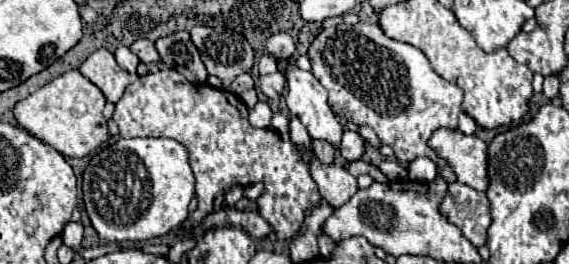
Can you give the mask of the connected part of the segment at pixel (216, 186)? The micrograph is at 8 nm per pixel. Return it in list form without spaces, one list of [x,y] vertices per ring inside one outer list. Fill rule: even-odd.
[[[155,70],[139,76],[125,88],[123,98],[115,104],[113,122],[119,126],[123,138],[165,136],[189,150],[199,206],[187,222],[181,224],[183,234],[191,234],[213,210],[215,198],[223,196],[233,186],[247,188],[255,182],[265,186],[263,194],[257,198],[257,212],[273,228],[277,240],[295,238],[307,212],[319,204],[321,196],[311,178],[309,162],[303,160],[303,148],[295,148],[291,140],[281,138],[279,132],[271,128],[253,128],[247,114],[249,110],[237,94],[207,84],[197,88],[175,70]]]

